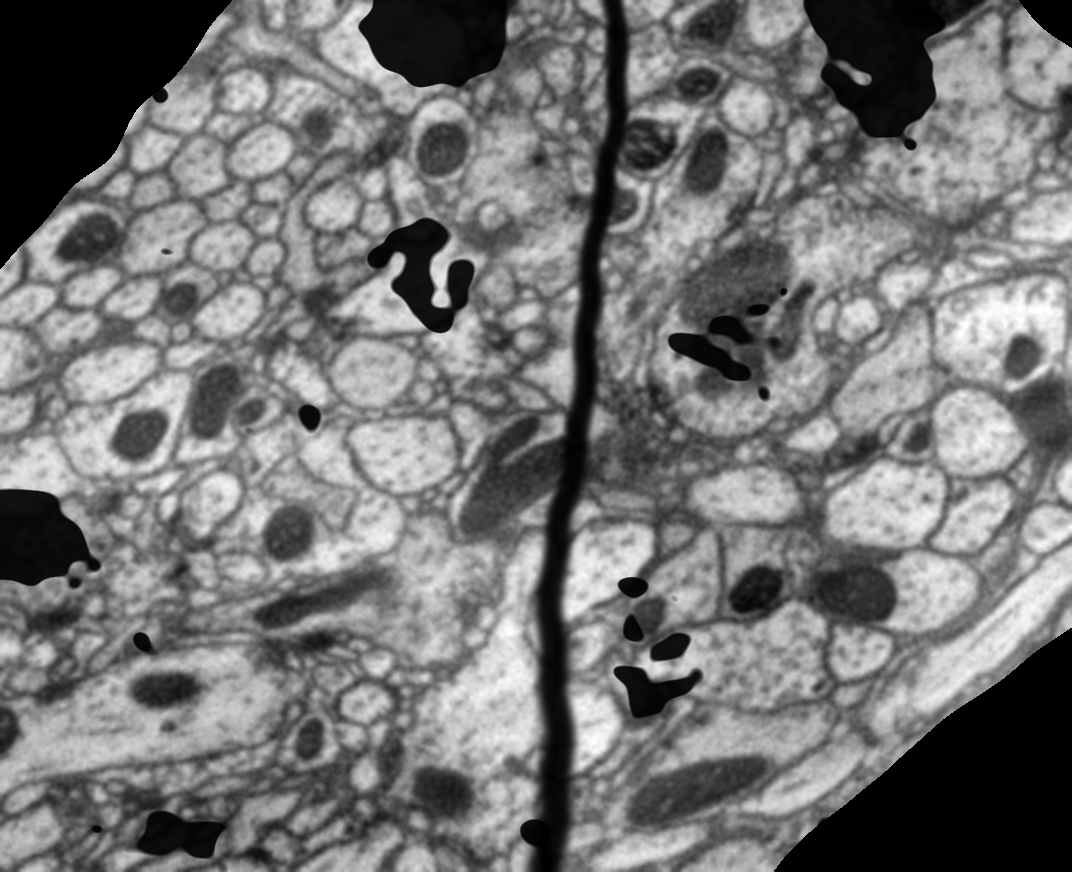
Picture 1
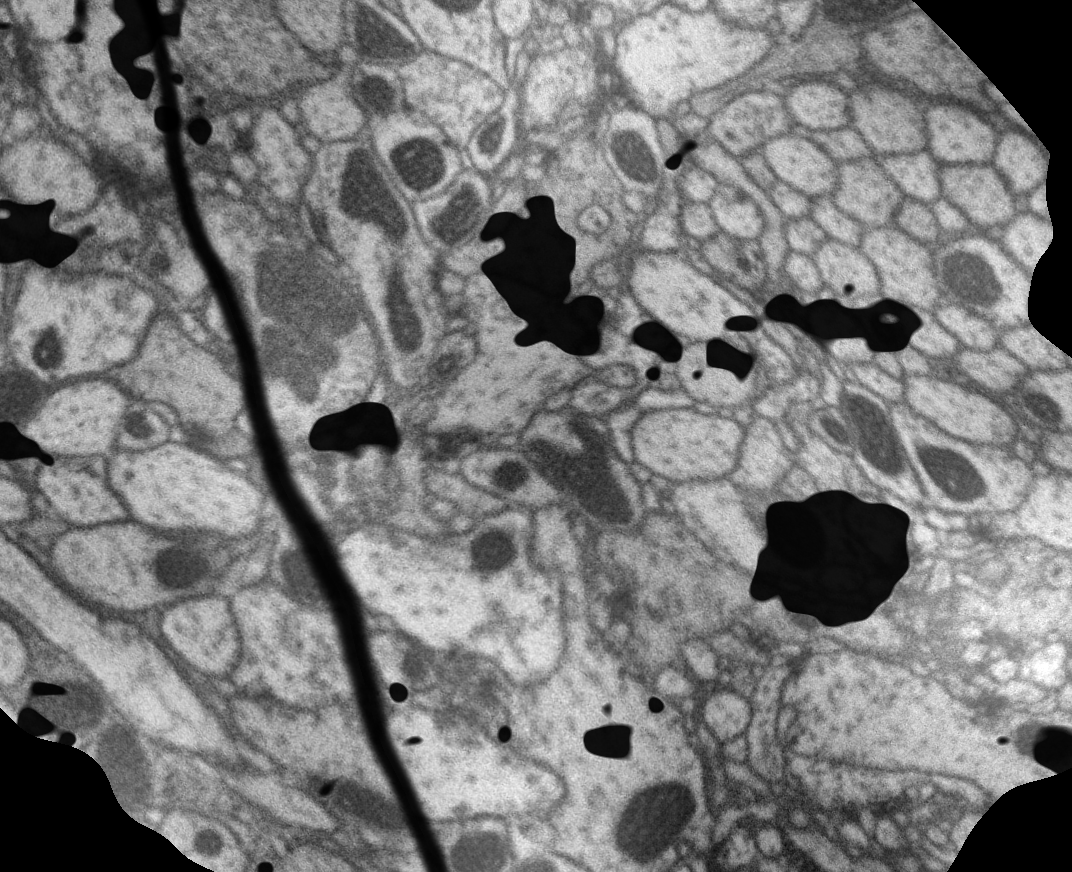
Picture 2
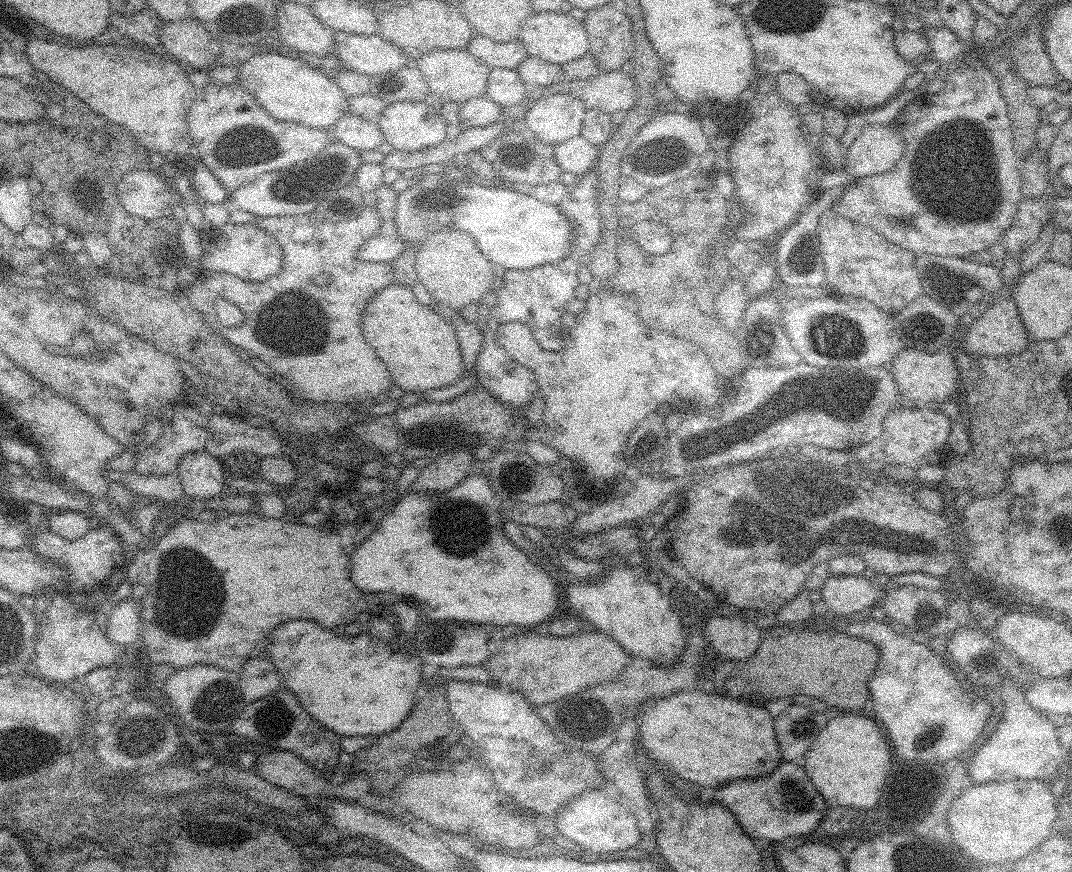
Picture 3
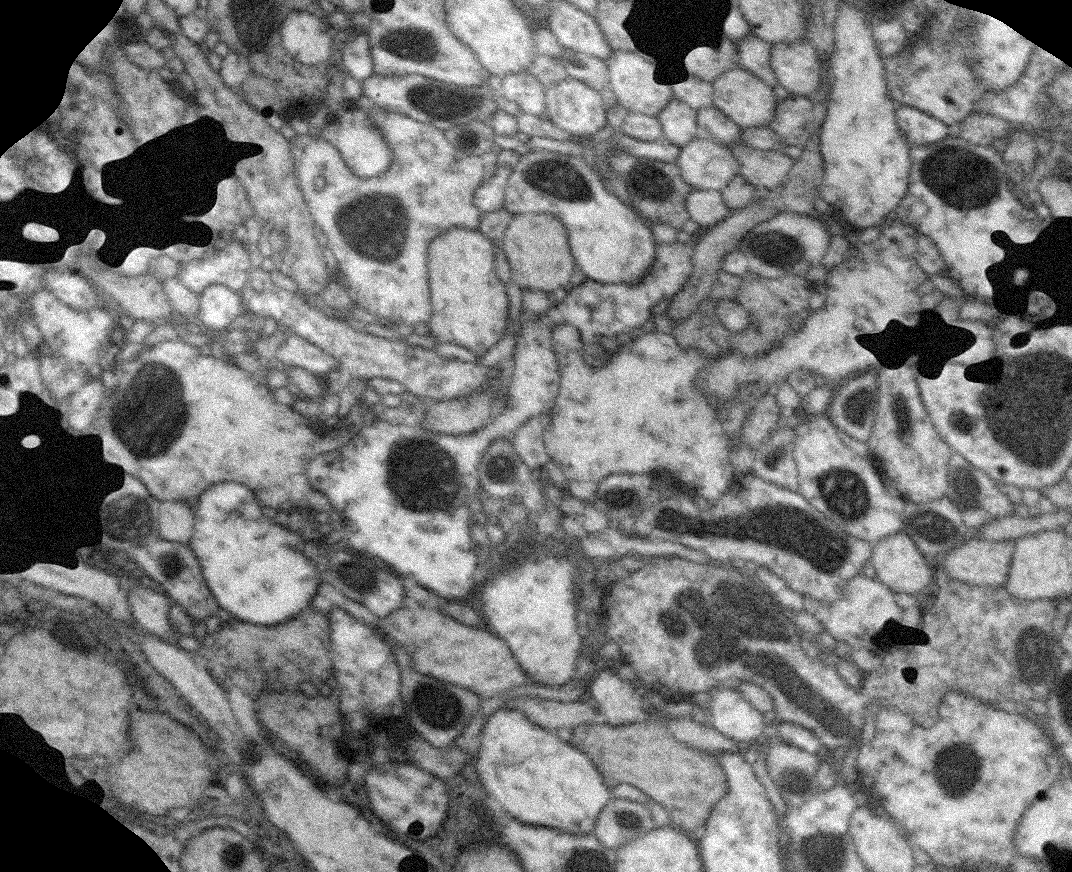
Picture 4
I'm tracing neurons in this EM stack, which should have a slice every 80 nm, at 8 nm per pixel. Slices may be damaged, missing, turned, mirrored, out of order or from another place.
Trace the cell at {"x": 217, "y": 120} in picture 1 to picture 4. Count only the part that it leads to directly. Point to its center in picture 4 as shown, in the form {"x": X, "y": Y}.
{"x": 755, "y": 53}

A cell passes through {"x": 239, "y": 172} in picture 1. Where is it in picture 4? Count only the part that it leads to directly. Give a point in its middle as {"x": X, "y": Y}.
{"x": 746, "y": 100}

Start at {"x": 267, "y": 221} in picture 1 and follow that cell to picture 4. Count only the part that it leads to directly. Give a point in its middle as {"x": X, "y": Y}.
{"x": 679, "y": 120}

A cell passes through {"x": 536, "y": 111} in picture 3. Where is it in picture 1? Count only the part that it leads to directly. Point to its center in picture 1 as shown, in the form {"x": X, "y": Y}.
{"x": 335, "y": 207}

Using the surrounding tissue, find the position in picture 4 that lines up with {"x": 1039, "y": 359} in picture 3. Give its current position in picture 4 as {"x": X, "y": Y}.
{"x": 1016, "y": 605}

